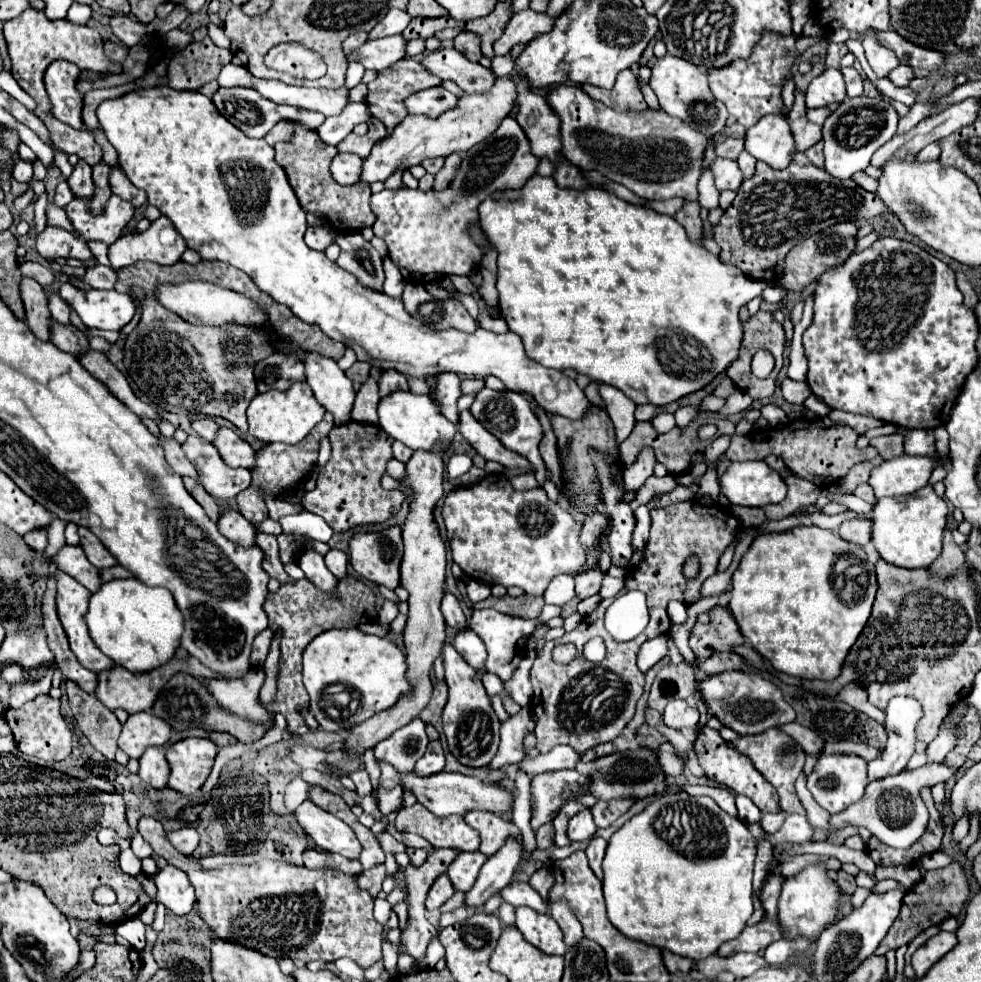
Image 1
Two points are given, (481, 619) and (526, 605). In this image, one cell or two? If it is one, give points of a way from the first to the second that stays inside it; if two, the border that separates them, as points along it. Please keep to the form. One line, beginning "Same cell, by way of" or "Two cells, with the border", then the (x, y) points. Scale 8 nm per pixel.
Two cells, with the border (474, 610), (494, 609), (498, 612), (509, 614), (510, 616), (531, 618), (538, 617), (543, 612), (543, 607), (546, 605)

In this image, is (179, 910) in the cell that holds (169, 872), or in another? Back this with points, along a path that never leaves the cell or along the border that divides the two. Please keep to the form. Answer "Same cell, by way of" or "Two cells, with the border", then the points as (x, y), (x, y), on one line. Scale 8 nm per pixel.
Same cell, by way of (173, 891)

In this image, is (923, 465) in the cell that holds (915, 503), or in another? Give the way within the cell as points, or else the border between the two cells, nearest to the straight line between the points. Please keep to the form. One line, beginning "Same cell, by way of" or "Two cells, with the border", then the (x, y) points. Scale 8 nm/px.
Two cells, with the border (876, 500), (885, 499), (885, 497), (898, 497), (910, 495), (920, 490), (920, 488), (922, 488)

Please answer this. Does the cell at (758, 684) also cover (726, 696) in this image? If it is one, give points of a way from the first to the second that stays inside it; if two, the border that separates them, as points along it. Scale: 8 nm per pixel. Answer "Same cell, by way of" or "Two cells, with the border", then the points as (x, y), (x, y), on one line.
Same cell, by way of (741, 691)

